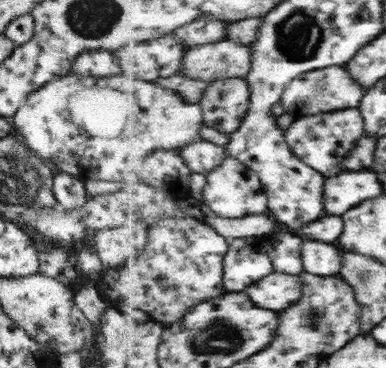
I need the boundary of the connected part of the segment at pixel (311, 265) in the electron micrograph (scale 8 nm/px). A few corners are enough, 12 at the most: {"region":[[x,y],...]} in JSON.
{"region":[[304,239],[305,271],[339,276],[343,254],[335,245]]}

